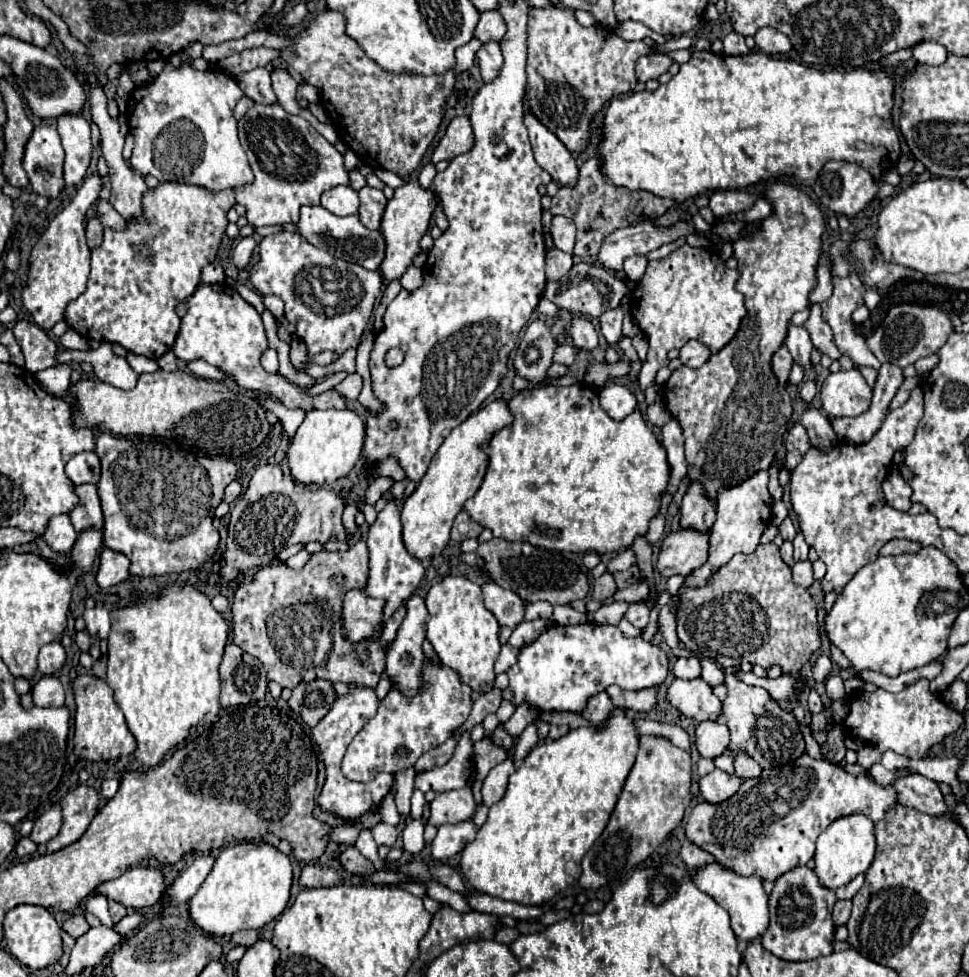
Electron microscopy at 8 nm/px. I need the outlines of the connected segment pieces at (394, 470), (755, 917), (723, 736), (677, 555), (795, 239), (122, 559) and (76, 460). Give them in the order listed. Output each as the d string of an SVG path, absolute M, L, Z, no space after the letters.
M394 459L378 463L376 469L378 469L378 473L384 473L386 477L390 477L390 479L394 479L394 481L404 481L404 479L406 479L406 473L402 473L402 469L398 467L398 463L396 463Z
M716 863L704 869L698 869L694 875L694 883L698 885L698 889L714 897L714 901L722 909L728 911L730 927L736 933L736 937L744 941L754 941L766 933L768 923L770 923L770 909L768 909L768 893L764 891L760 877L742 877L734 871L722 869L722 865Z
M702 721L696 727L696 749L700 757L718 757L726 753L730 745L730 733L726 725L720 725L716 721Z
M682 527L662 541L658 555L658 571L664 577L672 577L678 573L688 575L708 561L708 549L710 549L708 531Z
M770 181L770 183L766 185L766 189L764 189L764 199L772 205L772 211L774 211L774 213L772 213L770 217L762 219L762 221L758 223L758 229L754 229L748 237L740 237L740 239L732 241L734 257L738 259L738 271L740 271L740 279L738 279L736 289L744 295L744 305L746 305L748 315L742 319L740 329L738 329L738 333L734 335L734 339L732 339L722 351L718 351L716 355L712 355L712 359L710 359L706 365L702 365L700 369L690 369L690 367L682 365L680 369L676 369L676 371L672 373L672 377L668 379L668 383L662 387L662 393L664 393L664 399L666 399L666 409L680 421L682 431L684 431L684 437L686 437L684 449L686 449L686 461L688 461L688 477L694 479L694 481L702 481L702 485L706 487L706 495L712 497L712 499L716 497L716 493L718 493L718 489L720 489L722 485L738 485L738 481L744 481L746 477L750 477L750 473L756 473L758 469L768 469L770 463L772 463L772 459L774 459L774 455L776 455L776 451L778 451L778 449L782 447L782 443L784 443L786 423L788 423L788 419L790 419L790 415L792 415L792 403L790 403L790 395L788 395L784 389L780 389L778 379L774 377L774 373L772 373L772 369L770 369L770 357L772 357L772 355L778 351L778 347L782 345L792 315L794 315L796 311L802 311L802 309L808 307L808 295L810 295L810 291L812 291L814 285L816 285L816 267L818 267L818 259L820 259L820 255L822 255L822 233L824 233L824 229L826 229L826 221L824 221L824 217L822 217L820 207L818 207L800 187L794 187L794 185L784 183L784 181Z
M104 547L104 551L100 553L100 567L96 573L96 583L102 589L118 585L120 581L130 577L128 567L130 567L130 561L124 553L118 553L118 551Z
M78 453L66 463L66 475L74 485L82 483L98 483L100 461L96 453Z

